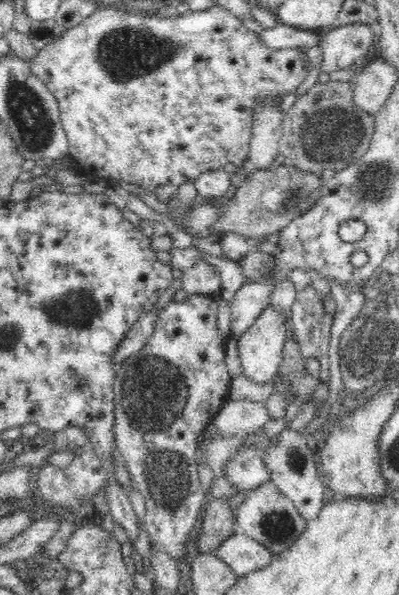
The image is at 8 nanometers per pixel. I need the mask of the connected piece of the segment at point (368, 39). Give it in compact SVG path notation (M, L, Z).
M367 24L334 26L321 30L321 73L354 67L359 59L374 55L374 33Z

